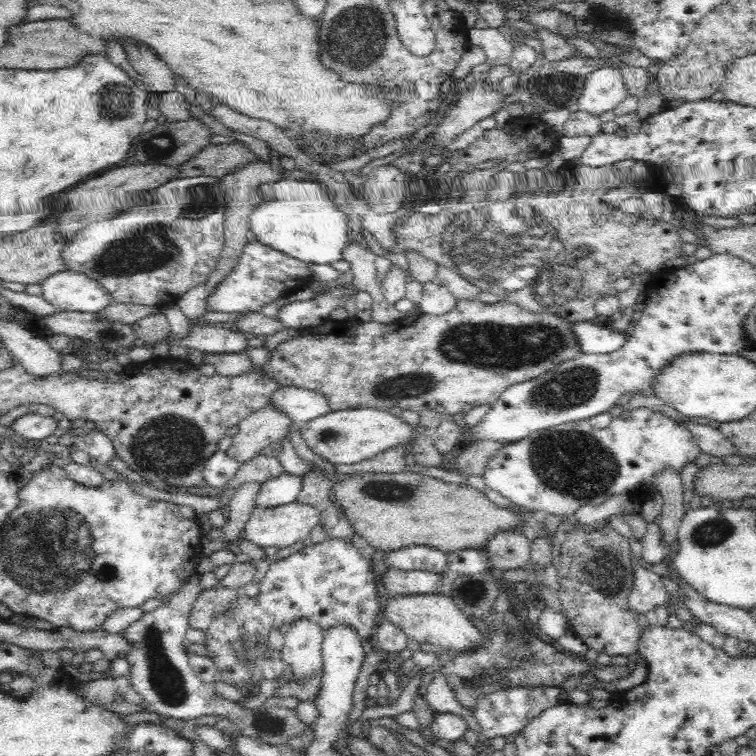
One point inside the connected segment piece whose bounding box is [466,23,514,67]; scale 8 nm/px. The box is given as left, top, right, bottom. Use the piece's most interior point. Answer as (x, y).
(498, 50)

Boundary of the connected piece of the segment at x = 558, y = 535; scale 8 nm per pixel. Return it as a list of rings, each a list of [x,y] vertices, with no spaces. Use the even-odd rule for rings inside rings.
[[[561,521],[555,530],[552,541],[553,563],[560,575],[562,588],[558,590],[557,597],[563,606],[569,631],[574,633],[596,652],[606,652],[611,656],[632,656],[639,652],[641,630],[636,623],[636,614],[630,610],[629,594],[633,587],[634,566],[632,566],[632,553],[630,541],[621,536],[611,527],[586,533],[576,529],[568,521]]]

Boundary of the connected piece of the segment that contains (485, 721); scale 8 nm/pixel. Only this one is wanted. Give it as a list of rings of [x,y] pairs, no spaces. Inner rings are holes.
[[[520,686],[496,690],[492,694],[484,694],[476,700],[473,706],[473,715],[482,726],[482,736],[486,739],[496,736],[508,736],[522,730],[533,718],[540,716],[541,712],[552,706],[566,704],[569,702],[567,690],[563,687],[548,686]]]

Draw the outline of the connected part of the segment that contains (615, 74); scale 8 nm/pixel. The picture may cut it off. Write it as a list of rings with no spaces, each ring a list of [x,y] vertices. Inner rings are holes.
[[[604,66],[586,75],[577,104],[582,112],[599,116],[614,110],[627,96],[620,67]]]

